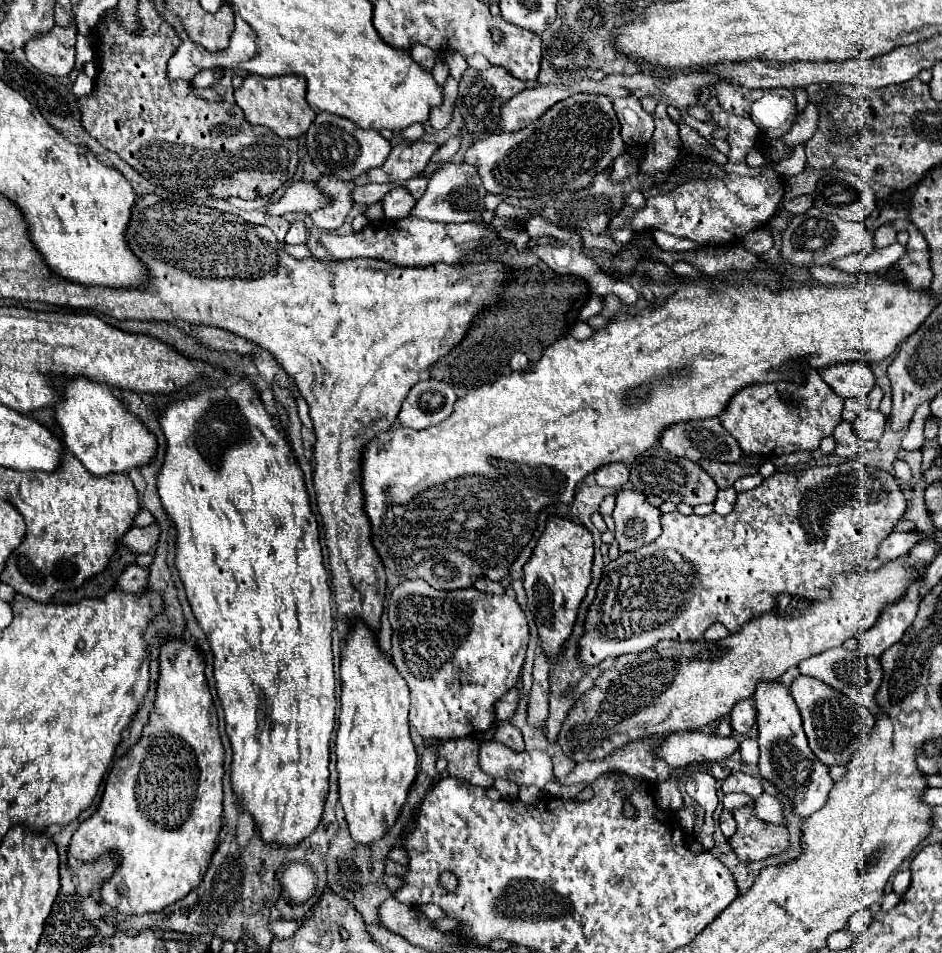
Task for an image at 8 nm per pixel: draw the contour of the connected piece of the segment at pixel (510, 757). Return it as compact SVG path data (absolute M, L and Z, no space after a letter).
M496 741L482 743L480 769L494 779L502 777L516 785L536 785L540 789L552 779L552 761L546 751L518 753Z

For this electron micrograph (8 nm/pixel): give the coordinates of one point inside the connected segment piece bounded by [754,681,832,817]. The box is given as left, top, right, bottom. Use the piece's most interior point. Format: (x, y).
(786, 761)

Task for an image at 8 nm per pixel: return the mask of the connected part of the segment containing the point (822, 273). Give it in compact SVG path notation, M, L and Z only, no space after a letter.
M811 265L808 271L816 282L822 284L847 285L857 280L855 274L844 273L830 266Z

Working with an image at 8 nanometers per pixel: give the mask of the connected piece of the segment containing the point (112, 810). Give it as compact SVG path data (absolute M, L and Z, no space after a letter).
M168 641L166 645L160 647L160 677L158 677L158 693L156 693L156 703L154 703L154 713L150 715L150 723L144 727L144 733L142 733L142 739L130 747L130 751L120 759L116 761L114 769L110 771L108 779L106 779L106 791L102 795L102 801L100 801L100 807L98 811L86 819L78 829L76 833L72 835L72 841L70 841L70 849L68 853L84 863L92 863L96 861L98 857L102 857L104 853L116 853L120 855L120 865L116 867L114 875L102 883L100 887L100 899L104 903L108 903L112 909L120 911L120 913L126 913L126 915L144 915L144 913L158 913L162 911L164 907L180 901L182 897L186 897L194 887L200 885L206 869L208 869L208 863L212 859L212 853L216 851L216 843L218 843L218 833L222 829L222 775L224 775L224 749L222 749L222 741L220 741L220 735L218 735L218 719L216 719L216 707L214 707L214 701L212 701L212 695L210 695L210 689L208 689L208 683L206 683L206 677L204 677L204 661L202 661L202 655L198 649L182 649L182 641Z

